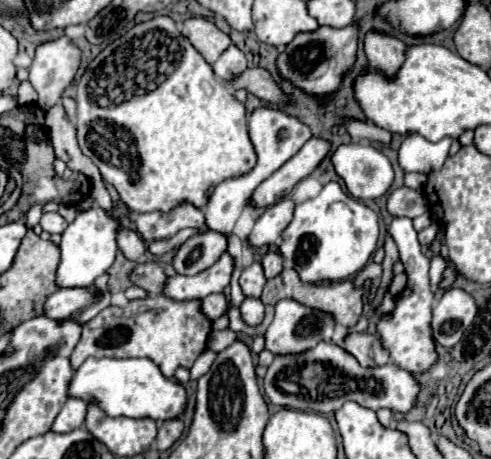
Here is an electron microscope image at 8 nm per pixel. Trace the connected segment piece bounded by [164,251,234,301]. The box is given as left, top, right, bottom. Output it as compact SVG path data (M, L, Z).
M224 251L212 267L208 267L198 275L188 277L170 273L164 287L164 295L184 301L184 299L204 299L212 293L222 293L224 287L230 285L232 271L234 271L234 259L228 251Z

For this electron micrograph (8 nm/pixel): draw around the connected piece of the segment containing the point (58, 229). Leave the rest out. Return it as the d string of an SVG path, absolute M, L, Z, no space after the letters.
M44 213L40 219L40 227L46 233L62 233L68 227L68 223L60 213Z

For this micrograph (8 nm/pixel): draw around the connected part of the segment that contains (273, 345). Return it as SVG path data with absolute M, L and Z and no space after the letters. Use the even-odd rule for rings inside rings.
M282 299L276 303L276 315L266 329L266 349L274 355L298 355L300 351L310 351L316 343L330 343L336 321L326 311L310 309L294 299Z

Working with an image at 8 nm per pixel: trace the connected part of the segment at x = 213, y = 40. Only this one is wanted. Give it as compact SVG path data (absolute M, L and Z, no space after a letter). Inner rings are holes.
M190 17L182 23L182 35L196 47L196 51L212 65L228 47L230 39L212 21L204 17Z

